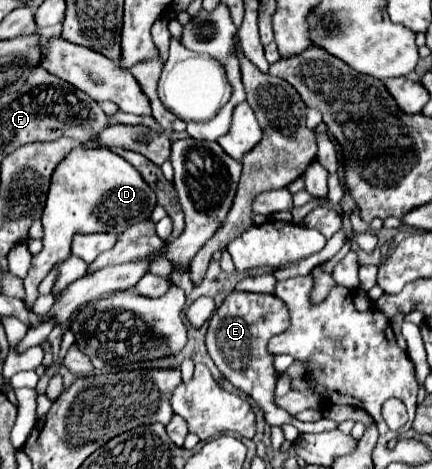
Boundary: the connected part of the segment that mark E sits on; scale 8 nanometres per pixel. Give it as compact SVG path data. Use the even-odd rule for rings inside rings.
M233 291L225 297L223 305L213 313L207 331L207 349L223 377L243 393L251 395L257 405L265 411L265 419L269 425L295 425L303 433L321 433L336 429L338 424L330 419L321 418L316 422L302 422L299 419L289 419L287 411L279 409L273 403L277 371L273 367L273 355L267 351L267 343L273 335L283 333L289 327L289 311L285 303L275 295L263 293L247 293Z

